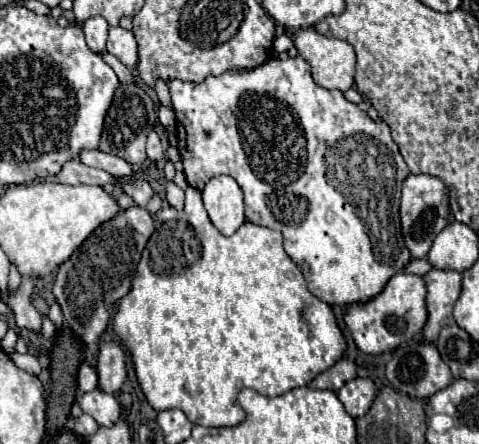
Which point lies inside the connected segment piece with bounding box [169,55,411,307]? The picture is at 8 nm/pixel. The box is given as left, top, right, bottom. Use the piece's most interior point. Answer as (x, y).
(312, 165)

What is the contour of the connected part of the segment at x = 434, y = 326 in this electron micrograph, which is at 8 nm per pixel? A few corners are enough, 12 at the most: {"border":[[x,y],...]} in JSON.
{"border":[[431,269],[421,341],[435,343],[453,325],[461,273]]}

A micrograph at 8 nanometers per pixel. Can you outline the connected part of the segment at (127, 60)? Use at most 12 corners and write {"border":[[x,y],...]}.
{"border":[[109,29],[107,51],[129,69],[137,65],[131,31]]}

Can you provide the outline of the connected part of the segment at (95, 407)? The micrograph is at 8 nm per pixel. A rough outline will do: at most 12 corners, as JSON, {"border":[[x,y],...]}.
{"border":[[101,389],[79,395],[83,413],[103,427],[121,417],[117,397]]}

